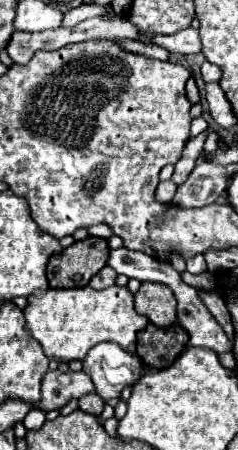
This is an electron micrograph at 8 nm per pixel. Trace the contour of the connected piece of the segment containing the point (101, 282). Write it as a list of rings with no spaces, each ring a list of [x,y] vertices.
[[[105,265],[105,269],[101,269],[101,273],[97,273],[97,275],[91,279],[91,287],[93,287],[93,289],[107,289],[107,287],[111,287],[111,285],[115,283],[115,279],[117,279],[115,269],[109,267],[109,265]]]

